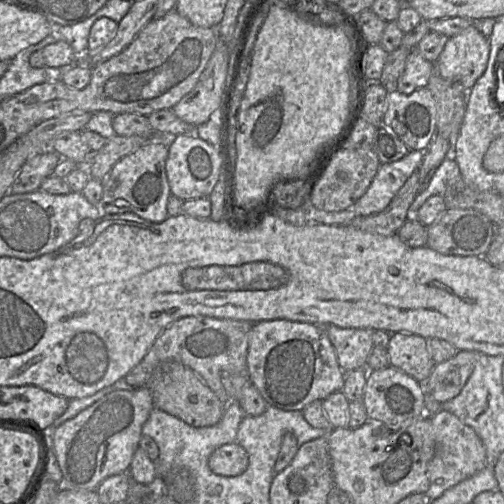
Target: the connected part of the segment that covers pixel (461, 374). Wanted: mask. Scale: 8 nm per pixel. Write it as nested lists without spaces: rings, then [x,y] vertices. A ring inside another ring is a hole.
[[[460,350],[449,360],[435,364],[423,384],[425,392],[441,404],[458,396],[472,374],[479,354],[482,353]]]

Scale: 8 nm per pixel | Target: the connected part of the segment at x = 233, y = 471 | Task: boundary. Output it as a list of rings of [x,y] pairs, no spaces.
[[[237,443],[222,445],[209,457],[211,471],[219,476],[235,477],[248,468],[249,457],[246,450]]]

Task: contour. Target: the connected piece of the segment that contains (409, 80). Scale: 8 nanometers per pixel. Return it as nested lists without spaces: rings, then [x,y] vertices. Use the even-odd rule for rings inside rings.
[[[415,47],[411,50],[404,71],[394,88],[402,94],[409,95],[417,89],[426,87],[432,72],[433,63],[425,60]]]

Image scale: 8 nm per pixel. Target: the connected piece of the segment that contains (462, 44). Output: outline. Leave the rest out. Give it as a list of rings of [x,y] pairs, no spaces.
[[[472,24],[448,41],[435,62],[439,75],[470,90],[484,73],[490,52],[490,40]]]

